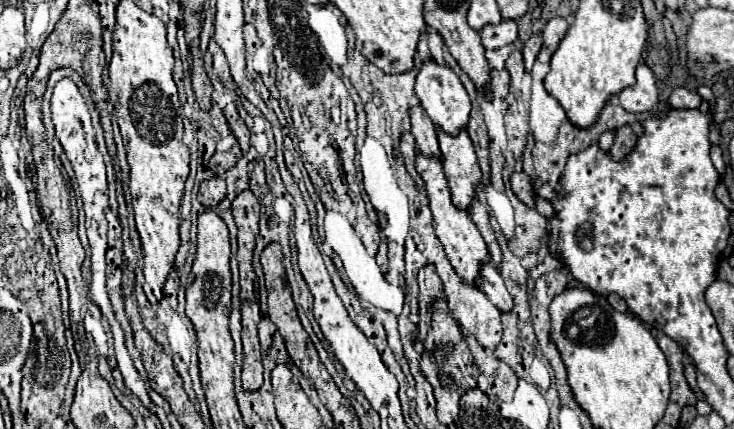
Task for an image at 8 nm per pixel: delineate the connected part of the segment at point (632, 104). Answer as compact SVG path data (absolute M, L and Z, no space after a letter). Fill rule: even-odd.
M646 64L636 68L636 82L620 94L620 106L628 112L648 112L658 102L658 88L652 70Z

